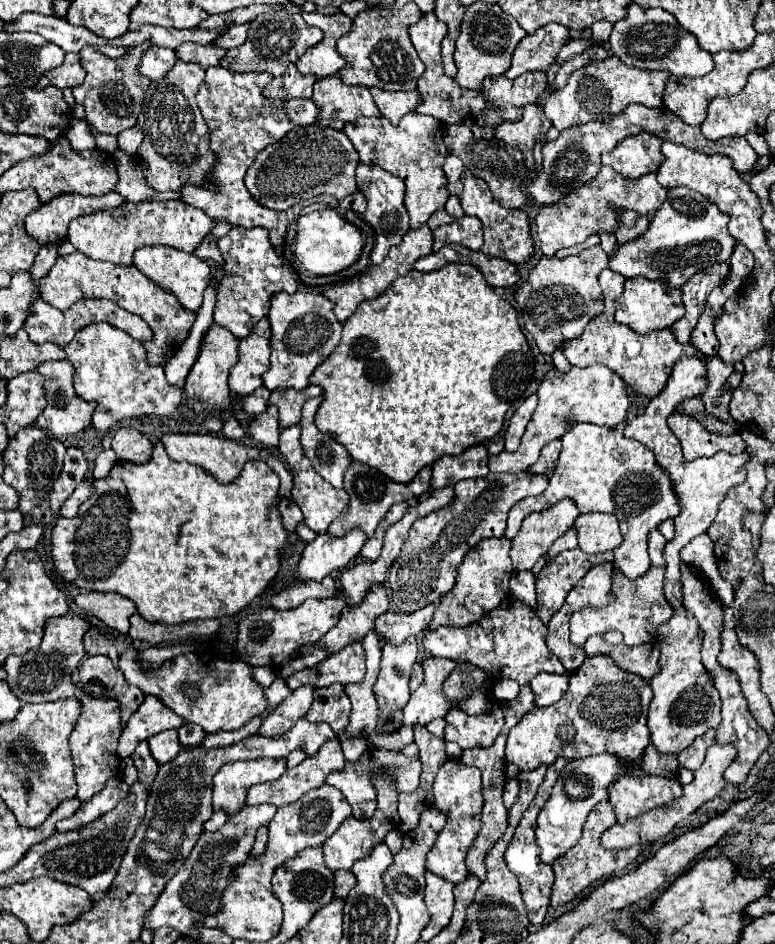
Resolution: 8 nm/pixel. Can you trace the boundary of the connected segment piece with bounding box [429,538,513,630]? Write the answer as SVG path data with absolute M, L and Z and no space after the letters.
M493 538L493 540L481 540L477 546L473 546L457 574L455 586L449 590L449 596L439 602L437 612L433 614L429 630L437 626L467 626L477 620L481 620L487 612L497 608L503 598L509 594L509 578L513 574L511 558L509 558L509 540L507 538Z

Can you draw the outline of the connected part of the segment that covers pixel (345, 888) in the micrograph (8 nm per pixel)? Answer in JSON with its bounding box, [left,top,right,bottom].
[335,870,357,898]

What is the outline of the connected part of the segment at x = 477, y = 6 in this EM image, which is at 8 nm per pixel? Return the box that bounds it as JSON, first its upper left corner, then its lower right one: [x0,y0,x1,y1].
[455,2,525,92]

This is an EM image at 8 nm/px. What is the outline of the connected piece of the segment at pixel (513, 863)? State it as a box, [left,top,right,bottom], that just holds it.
[505,758,569,926]

